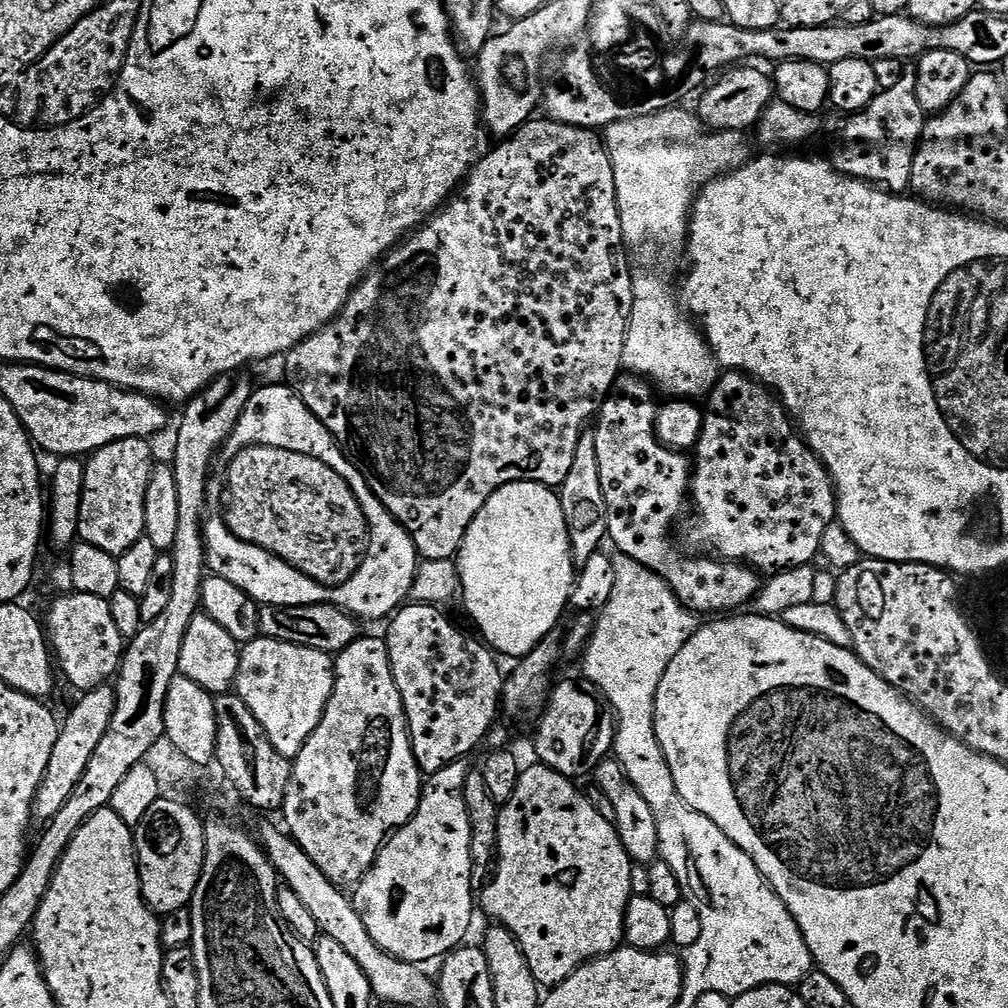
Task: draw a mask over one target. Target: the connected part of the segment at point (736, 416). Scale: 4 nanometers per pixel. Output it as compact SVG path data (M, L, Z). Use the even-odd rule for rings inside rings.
M728 370L721 375L711 392L708 393L703 410L702 434L694 449L696 460L694 456L694 463L690 468L690 504L691 507L697 508L697 512L696 521L693 522L692 529L688 532L688 544L692 547L689 549L700 554L711 554L713 557L729 562L739 562L756 570L761 570L760 568L783 570L797 568L803 564L812 564L820 556L820 543L822 542L822 534L826 534L826 526L834 523L838 516L836 489L832 486L832 477L829 476L818 457L813 454L811 448L804 443L803 436L794 427L793 421L784 411L783 404L774 395L772 389L764 387L759 380L753 380L751 376L743 372Z

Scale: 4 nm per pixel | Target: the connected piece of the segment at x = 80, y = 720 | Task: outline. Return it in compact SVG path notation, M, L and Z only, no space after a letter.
M111 683L100 684L88 692L80 692L80 701L68 712L68 717L63 717L58 734L58 742L54 742L54 750L50 750L50 763L46 766L46 774L36 791L32 803L32 814L37 821L47 822L66 806L66 798L74 794L74 786L86 774L86 765L94 750L98 750L98 742L102 742L102 734L110 726L110 718L114 716L116 705L116 689Z

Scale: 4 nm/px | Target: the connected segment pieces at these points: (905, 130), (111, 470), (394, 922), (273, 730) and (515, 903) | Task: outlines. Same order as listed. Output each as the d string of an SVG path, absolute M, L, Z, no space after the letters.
M905 71L897 84L877 92L870 106L849 115L832 148L830 163L844 176L864 180L893 194L904 194L912 186L916 146L924 133L926 113L918 102L915 71Z
M122 438L110 442L110 446L102 446L87 457L79 535L83 543L119 558L144 536L146 486L150 486L154 467L150 445L142 438Z
M456 760L427 777L418 810L385 840L372 868L354 888L356 913L370 938L386 954L411 964L439 961L461 947L472 928L472 827L464 797L470 768L466 765L464 760Z
M257 638L243 645L234 692L250 706L250 714L258 718L274 750L293 761L320 725L332 697L333 679L334 660L329 653L281 640Z
M539 762L533 765L521 771L514 794L499 809L498 863L482 896L485 914L514 934L537 984L555 986L574 974L581 964L621 947L626 906L634 895L634 865L616 833L615 823L602 818L591 799L583 796L569 777Z

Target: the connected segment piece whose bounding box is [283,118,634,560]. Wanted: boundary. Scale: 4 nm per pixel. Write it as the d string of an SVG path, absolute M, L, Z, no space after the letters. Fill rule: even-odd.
M533 118L526 121L517 132L511 136L501 139L500 144L493 152L488 152L484 157L473 163L469 173L464 177L459 185L458 191L443 205L442 210L437 211L423 226L415 229L411 234L404 237L391 252L387 253L364 276L364 279L356 285L355 290L348 296L347 302L342 306L342 310L329 324L320 328L310 338L306 338L298 346L288 349L283 357L284 368L288 371L287 383L302 398L302 402L326 426L326 430L335 438L340 449L344 451L350 463L357 468L361 477L368 483L368 491L374 497L375 503L381 509L385 508L391 519L398 521L405 532L410 534L410 538L416 547L416 554L420 560L450 560L455 557L462 546L462 538L466 538L466 530L470 522L482 510L482 506L495 494L502 486L513 484L519 480L529 480L538 482L553 490L559 489L562 482L566 482L566 474L570 474L570 466L574 463L574 453L578 450L578 442L582 434L589 427L590 421L599 413L601 404L608 397L608 393L616 386L616 381L622 375L624 368L624 347L626 346L626 330L628 329L628 319L634 306L634 290L632 289L633 269L628 269L628 256L624 253L626 241L622 234L622 222L620 221L620 211L618 210L618 198L616 197L616 187L614 186L614 166L610 166L610 154L604 149L604 141L593 129L575 128L569 124L560 124L551 118Z

